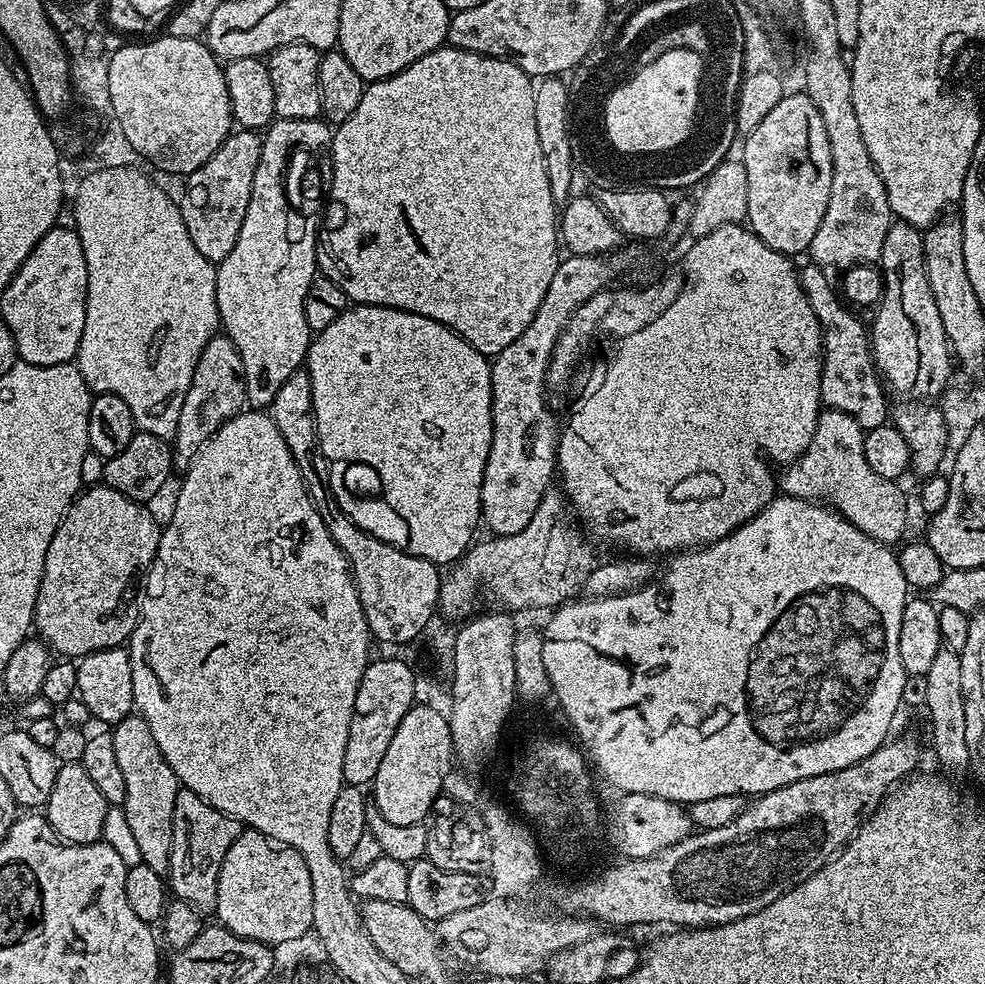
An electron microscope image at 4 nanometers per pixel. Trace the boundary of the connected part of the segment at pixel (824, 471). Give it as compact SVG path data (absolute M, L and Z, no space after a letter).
M824 408L814 426L814 438L810 438L810 446L806 446L801 456L781 471L784 473L779 473L778 488L785 496L819 502L831 508L832 511L840 513L844 519L849 520L855 528L862 530L862 534L874 538L879 544L892 546L895 545L895 540L905 539L904 531L908 528L908 500L896 480L887 480L876 474L866 462L863 454L865 433L866 429L858 426L858 422L850 418L850 414L842 414L842 410Z

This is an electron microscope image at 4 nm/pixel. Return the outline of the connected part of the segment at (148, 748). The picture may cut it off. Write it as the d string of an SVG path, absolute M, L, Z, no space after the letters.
M138 714L122 718L111 729L114 742L114 754L118 758L118 766L122 770L122 778L126 778L126 798L122 805L126 814L126 823L138 842L140 863L150 866L158 875L167 877L172 867L170 854L174 842L174 798L178 791L178 781L174 770L170 770L170 762L162 758L162 750L158 750L158 742L154 742L154 734L150 734L150 726Z

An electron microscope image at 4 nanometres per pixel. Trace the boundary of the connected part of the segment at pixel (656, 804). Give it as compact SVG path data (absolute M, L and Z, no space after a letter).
M627 792L627 799L615 802L606 812L606 840L616 847L617 857L625 860L650 858L662 850L682 842L693 831L691 815L673 800L658 798L650 794Z

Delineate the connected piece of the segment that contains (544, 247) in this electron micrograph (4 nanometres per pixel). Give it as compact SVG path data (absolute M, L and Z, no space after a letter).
M451 46L435 48L390 78L371 81L365 87L362 102L358 102L354 114L350 114L346 122L335 125L332 133L330 200L344 211L344 217L340 224L332 224L325 232L323 229L319 233L316 245L319 271L342 286L353 305L377 304L383 308L422 314L422 318L434 318L434 322L442 322L447 328L454 329L462 339L470 342L470 346L474 346L474 350L489 358L506 350L506 346L530 326L562 259L558 247L558 201L552 197L542 146L538 146L538 130L534 127L535 93L533 81L517 64Z

